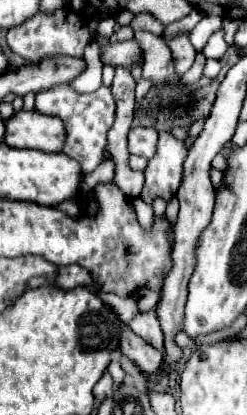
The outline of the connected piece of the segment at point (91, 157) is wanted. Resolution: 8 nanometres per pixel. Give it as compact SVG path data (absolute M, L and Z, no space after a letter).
M55 86L49 92L39 92L35 98L35 110L59 116L67 128L67 140L63 144L63 154L77 160L85 174L93 172L103 160L103 148L107 142L107 130L115 118L115 100L111 96L111 88L101 86L91 94L79 94L71 86Z

